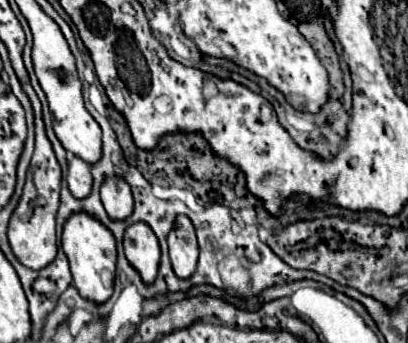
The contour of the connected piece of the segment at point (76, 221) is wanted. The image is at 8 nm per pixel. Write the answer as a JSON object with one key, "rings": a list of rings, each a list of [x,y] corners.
{"rings":[[[71,213],[63,225],[63,251],[73,273],[73,285],[79,289],[79,293],[95,303],[107,301],[113,294],[114,279],[116,276],[117,247],[116,240],[111,231],[99,223],[93,215]]]}

